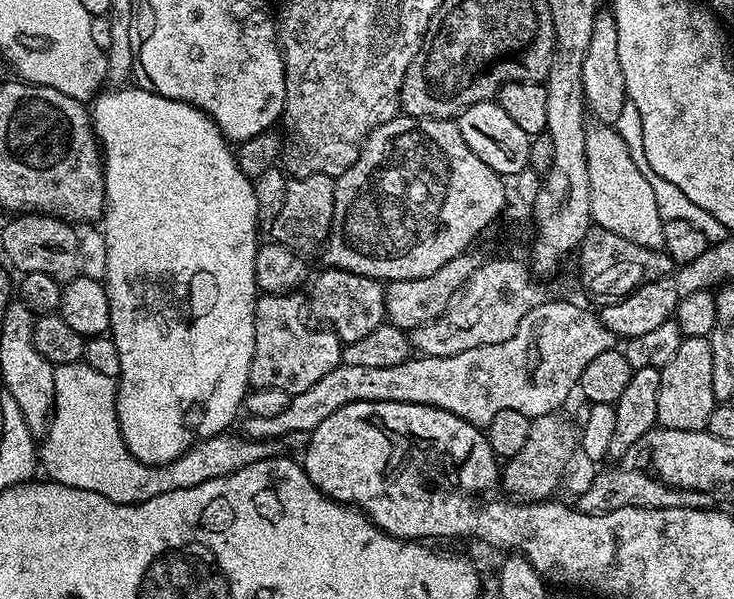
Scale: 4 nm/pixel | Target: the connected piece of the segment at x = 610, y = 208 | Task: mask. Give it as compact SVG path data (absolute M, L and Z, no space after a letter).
M612 126L589 127L586 132L586 166L590 174L590 210L595 227L605 228L622 238L630 238L630 242L638 242L638 246L663 249L662 230L664 221L658 214L658 201L654 198L654 189L646 182L646 174L638 170L636 157L630 154L626 142L616 133Z

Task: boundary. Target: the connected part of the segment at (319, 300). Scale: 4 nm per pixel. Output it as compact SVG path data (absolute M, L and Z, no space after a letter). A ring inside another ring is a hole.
M325 267L324 273L312 284L312 293L306 296L306 304L317 316L317 321L326 322L335 332L341 345L358 342L365 334L370 334L379 324L385 323L384 290L385 285L374 278L347 272L341 268ZM328 320L328 321L324 321Z

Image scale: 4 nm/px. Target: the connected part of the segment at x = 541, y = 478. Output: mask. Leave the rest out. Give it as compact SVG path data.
M553 414L550 416L531 417L530 435L526 437L526 443L522 445L522 450L518 454L507 457L503 461L500 482L503 491L511 499L517 502L543 502L553 495L552 492L560 484L560 479L564 476L564 471L568 468L568 463L572 460L572 451L575 453L578 448L578 432L568 420L563 420L563 415Z

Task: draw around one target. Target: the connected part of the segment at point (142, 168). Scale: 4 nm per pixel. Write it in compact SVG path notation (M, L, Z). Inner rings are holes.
M116 86L108 91L112 92L107 92L107 90L101 91L91 101L90 115L92 118L92 131L97 141L102 145L102 163L104 166L104 199L106 203L102 217L102 231L106 238L106 270L108 273L104 275L103 283L107 287L108 301L110 302L110 322L112 323L110 335L114 346L118 346L120 362L119 387L116 390L116 413L118 414L118 422L122 430L122 438L126 442L129 454L134 458L138 458L144 464L170 464L174 458L181 456L187 448L191 448L196 441L208 440L212 436L221 435L227 429L224 427L236 415L241 415L244 397L250 391L248 367L254 354L254 318L256 317L256 302L258 299L256 275L254 274L254 262L256 261L256 250L258 247L258 239L256 240L256 232L258 233L258 198L254 198L254 182L246 174L242 174L242 170L236 165L236 153L230 147L229 141L225 140L219 126L201 108L195 108L194 105L187 104L185 100L171 100L165 96L159 96L139 86Z

